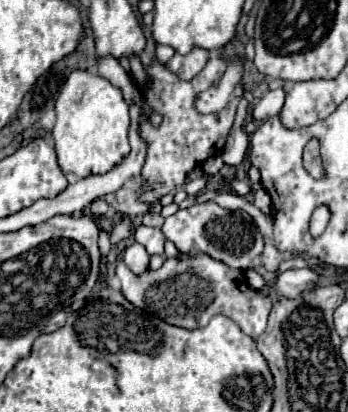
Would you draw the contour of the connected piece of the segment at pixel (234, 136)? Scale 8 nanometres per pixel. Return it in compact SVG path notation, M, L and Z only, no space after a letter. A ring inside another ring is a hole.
M237 84L234 89L235 96L241 98L238 111L236 111L236 121L234 121L234 129L230 131L230 137L226 141L226 147L222 151L222 159L226 165L238 165L242 163L244 159L244 153L248 149L248 135L244 133L244 117L248 113L248 101L244 99L244 89L243 86Z

